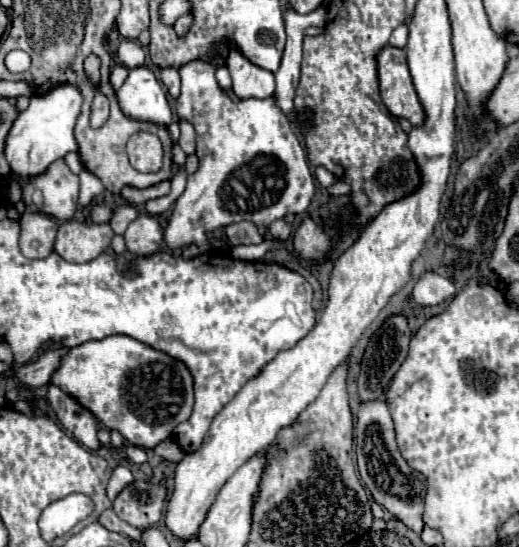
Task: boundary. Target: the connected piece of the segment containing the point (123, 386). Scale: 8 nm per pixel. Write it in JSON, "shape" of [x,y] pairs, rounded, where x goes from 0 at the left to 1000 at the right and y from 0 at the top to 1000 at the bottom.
{"shape":[[[239,611],[162,625],[139,636],[119,654],[119,665],[96,698],[116,706],[123,717],[139,720],[143,728],[150,728],[154,739],[170,746],[193,771],[200,771],[212,786],[227,786],[250,812],[270,819],[297,819],[304,808],[331,797],[335,782],[366,764],[374,742],[374,709],[370,709],[374,695],[362,669],[324,651],[320,644],[308,644]]]}

